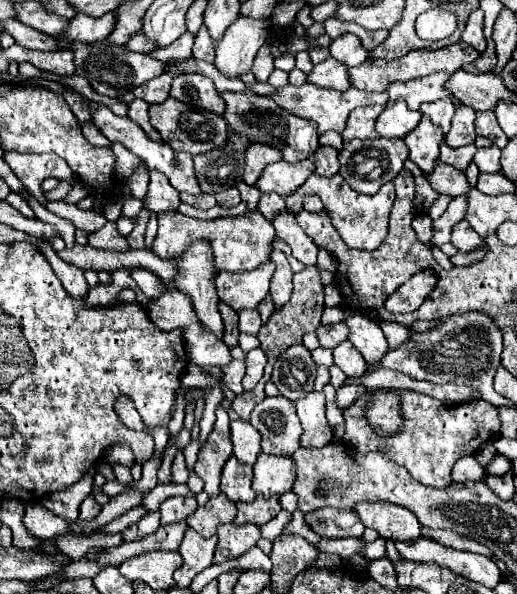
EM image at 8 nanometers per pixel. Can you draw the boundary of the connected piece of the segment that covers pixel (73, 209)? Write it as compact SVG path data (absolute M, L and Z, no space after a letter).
M47 202L45 208L61 218L67 218L75 224L75 228L81 228L85 232L95 232L99 230L107 220L101 212L95 212L95 210L81 210L77 208L75 204L67 204L67 202Z

